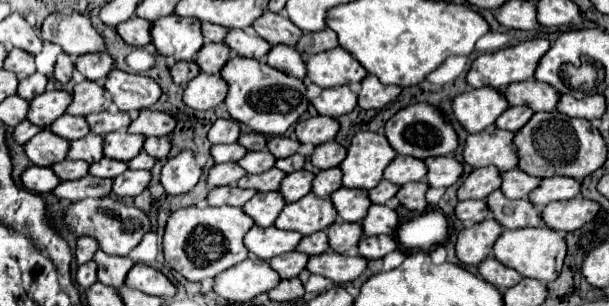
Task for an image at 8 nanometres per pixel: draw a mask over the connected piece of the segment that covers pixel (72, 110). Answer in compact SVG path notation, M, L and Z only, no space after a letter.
M84 80L74 86L72 92L72 102L66 108L66 114L70 116L88 116L94 112L104 112L110 110L112 100L108 100L106 92L102 90L102 84Z

